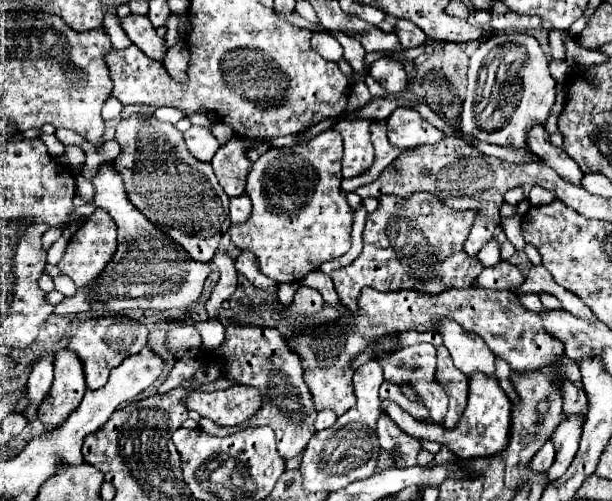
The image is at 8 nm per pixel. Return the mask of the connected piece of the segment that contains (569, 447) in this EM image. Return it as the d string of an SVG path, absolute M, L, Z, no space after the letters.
M567 419L565 423L561 423L553 435L551 435L551 441L555 445L555 461L553 465L545 471L545 477L547 477L547 483L553 483L555 479L559 479L569 463L573 461L575 453L577 453L577 447L579 447L579 435L581 435L581 423L585 419Z

